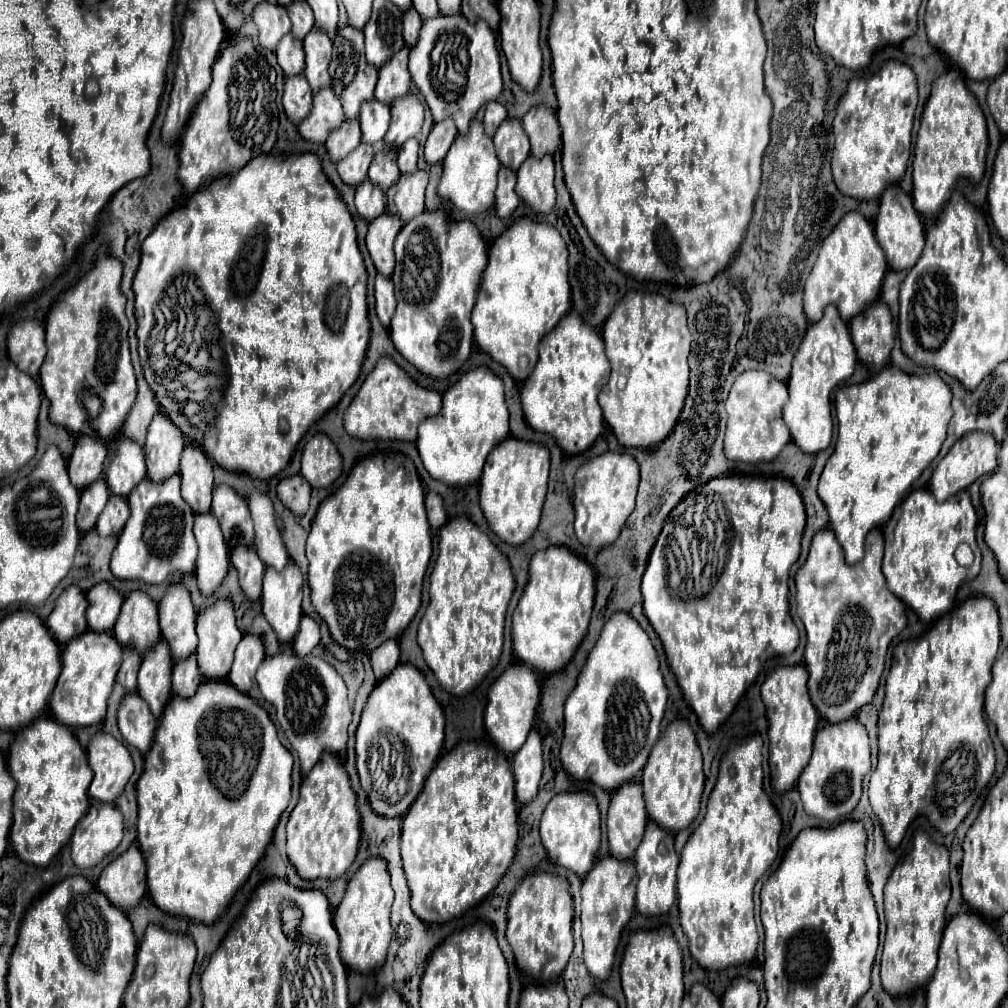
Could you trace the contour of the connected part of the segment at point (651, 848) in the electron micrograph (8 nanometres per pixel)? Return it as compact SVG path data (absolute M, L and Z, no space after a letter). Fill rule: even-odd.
M648 821L644 839L634 855L638 887L636 887L636 909L642 915L662 915L676 901L676 873L678 873L678 855L674 851L674 835L668 829L662 829L658 823Z

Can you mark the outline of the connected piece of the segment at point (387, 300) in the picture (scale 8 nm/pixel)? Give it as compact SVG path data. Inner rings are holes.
M378 273L376 275L376 313L384 327L390 325L394 311L396 311L396 297L394 297L392 279Z

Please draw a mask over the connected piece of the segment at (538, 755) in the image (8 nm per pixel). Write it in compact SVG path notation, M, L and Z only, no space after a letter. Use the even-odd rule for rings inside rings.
M536 729L530 731L524 747L516 751L512 761L512 771L516 779L516 799L528 803L538 793L538 783L542 779L542 737Z

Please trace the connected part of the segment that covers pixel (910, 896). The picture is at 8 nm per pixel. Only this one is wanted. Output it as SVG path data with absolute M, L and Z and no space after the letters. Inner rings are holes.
M920 829L906 857L894 867L884 885L884 917L886 939L882 951L880 979L884 991L890 995L902 995L918 985L926 985L938 963L938 945L946 923L946 905L950 899L948 867L950 853L944 845L936 845L930 835Z

